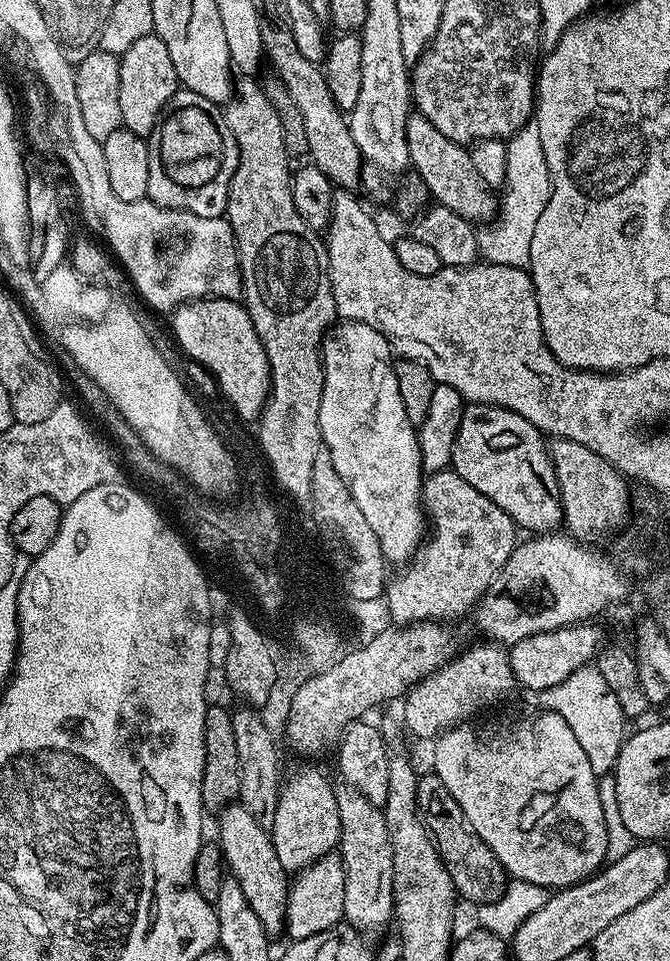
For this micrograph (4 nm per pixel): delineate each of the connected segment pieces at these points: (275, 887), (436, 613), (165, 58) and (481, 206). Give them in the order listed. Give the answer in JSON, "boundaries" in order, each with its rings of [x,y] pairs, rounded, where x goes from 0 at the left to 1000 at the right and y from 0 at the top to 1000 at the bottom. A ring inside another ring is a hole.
{"boundaries":[[[[357,835],[337,838],[325,847],[328,853],[328,871],[325,877],[334,889],[336,900],[345,911],[352,914],[361,924],[375,946],[385,951],[385,956],[401,972],[425,969],[424,956],[430,946],[431,908],[424,906],[421,897],[415,897],[415,889],[409,889],[409,880],[401,863],[393,862]]],[[[673,489],[643,492],[634,498],[630,528],[642,538],[642,557],[607,590],[597,593],[604,595],[576,608],[579,637],[597,651],[630,645],[675,647],[669,645],[681,645],[697,637],[700,640],[773,565],[773,547],[761,535],[731,522],[725,514],[713,514],[696,497]]],[[[230,35],[206,40],[194,52],[179,59],[176,73],[176,107],[182,114],[182,130],[200,139],[216,144],[225,142],[230,131],[239,126],[239,120],[266,94],[266,84],[260,65],[248,52],[248,44]]],[[[622,116],[606,123],[603,143],[613,178],[627,182],[622,183],[625,190],[631,191],[640,205],[655,215],[684,223],[691,229],[706,231],[728,231],[742,224],[742,201],[734,201],[739,199],[724,189],[719,181],[713,181],[703,157],[694,151],[679,150],[676,146],[666,144],[666,139],[660,139],[660,135],[654,135],[654,131],[642,127],[642,123]]]]}

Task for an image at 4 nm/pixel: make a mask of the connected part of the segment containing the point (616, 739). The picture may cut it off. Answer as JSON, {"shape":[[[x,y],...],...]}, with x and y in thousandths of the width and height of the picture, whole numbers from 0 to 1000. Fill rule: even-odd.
{"shape":[[[888,693],[857,697],[845,710],[833,710],[833,714],[821,714],[821,718],[804,721],[803,728],[816,740],[839,743],[845,755],[857,760],[857,768],[863,768],[869,780],[875,780],[875,789],[881,789],[890,809],[909,806],[918,800],[925,777],[933,772],[928,753],[934,747],[928,735],[922,735],[922,726],[916,726],[910,714],[904,714],[904,706],[899,706]]]}

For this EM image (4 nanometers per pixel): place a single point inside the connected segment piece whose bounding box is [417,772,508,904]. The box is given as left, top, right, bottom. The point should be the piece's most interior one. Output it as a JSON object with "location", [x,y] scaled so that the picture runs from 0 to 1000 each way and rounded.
{"location":[712,913]}

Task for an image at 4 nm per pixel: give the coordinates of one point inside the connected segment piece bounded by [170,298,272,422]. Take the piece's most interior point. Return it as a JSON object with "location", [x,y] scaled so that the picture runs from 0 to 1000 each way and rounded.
{"location":[325,348]}

